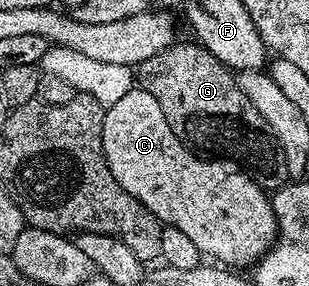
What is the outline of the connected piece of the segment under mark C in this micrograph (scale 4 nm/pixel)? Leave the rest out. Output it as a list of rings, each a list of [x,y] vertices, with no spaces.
[[[134,89],[123,93],[119,101],[108,104],[103,121],[103,149],[107,165],[119,185],[123,185],[123,189],[127,189],[127,193],[140,201],[164,226],[183,229],[183,233],[199,245],[202,256],[209,258],[210,255],[213,258],[210,260],[221,265],[234,263],[237,267],[248,268],[278,242],[279,230],[273,201],[265,188],[248,170],[239,169],[236,162],[221,157],[202,157],[186,146],[181,136],[171,129],[163,109],[159,109],[159,101],[155,101],[151,93]]]

